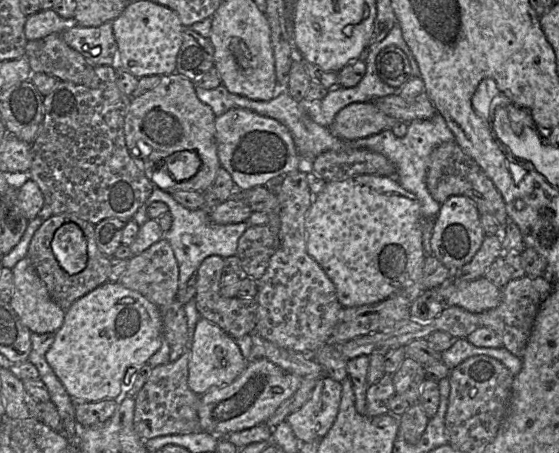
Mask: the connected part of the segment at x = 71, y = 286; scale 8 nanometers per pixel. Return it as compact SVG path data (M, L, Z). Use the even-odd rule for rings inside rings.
M53 214L35 231L30 241L27 257L31 260L39 278L45 284L50 297L63 311L66 311L77 299L108 281L111 257L104 255L97 247L94 228L92 223L75 214ZM69 222L73 222L80 227L87 241L88 258L86 267L75 275L69 275L60 267L51 249L51 241L55 231L63 224Z

